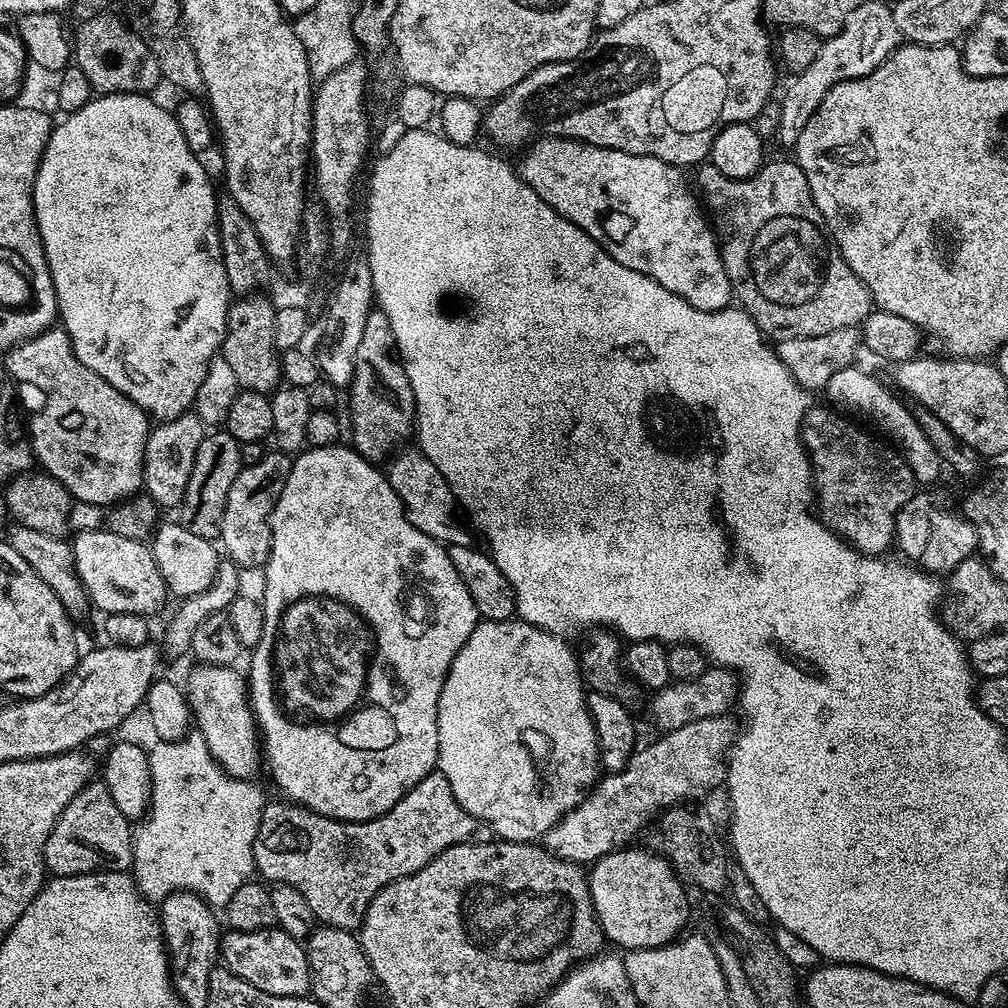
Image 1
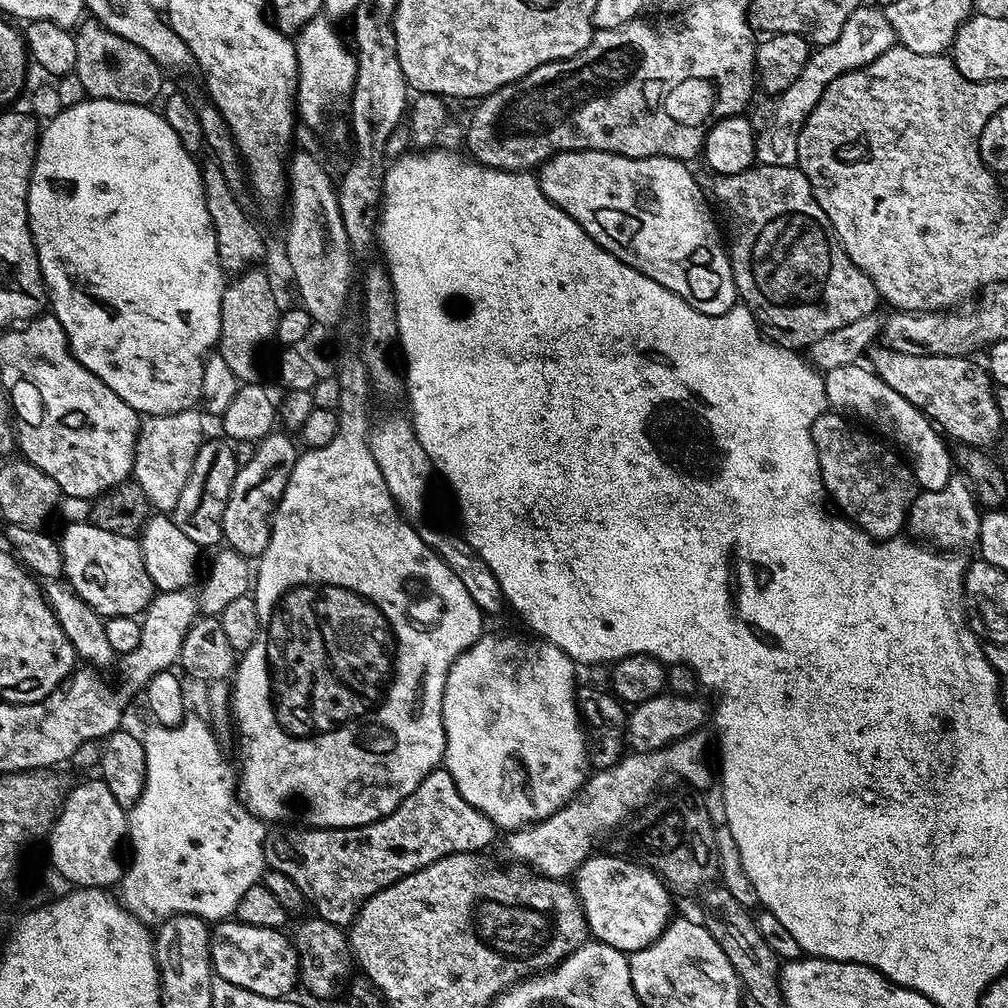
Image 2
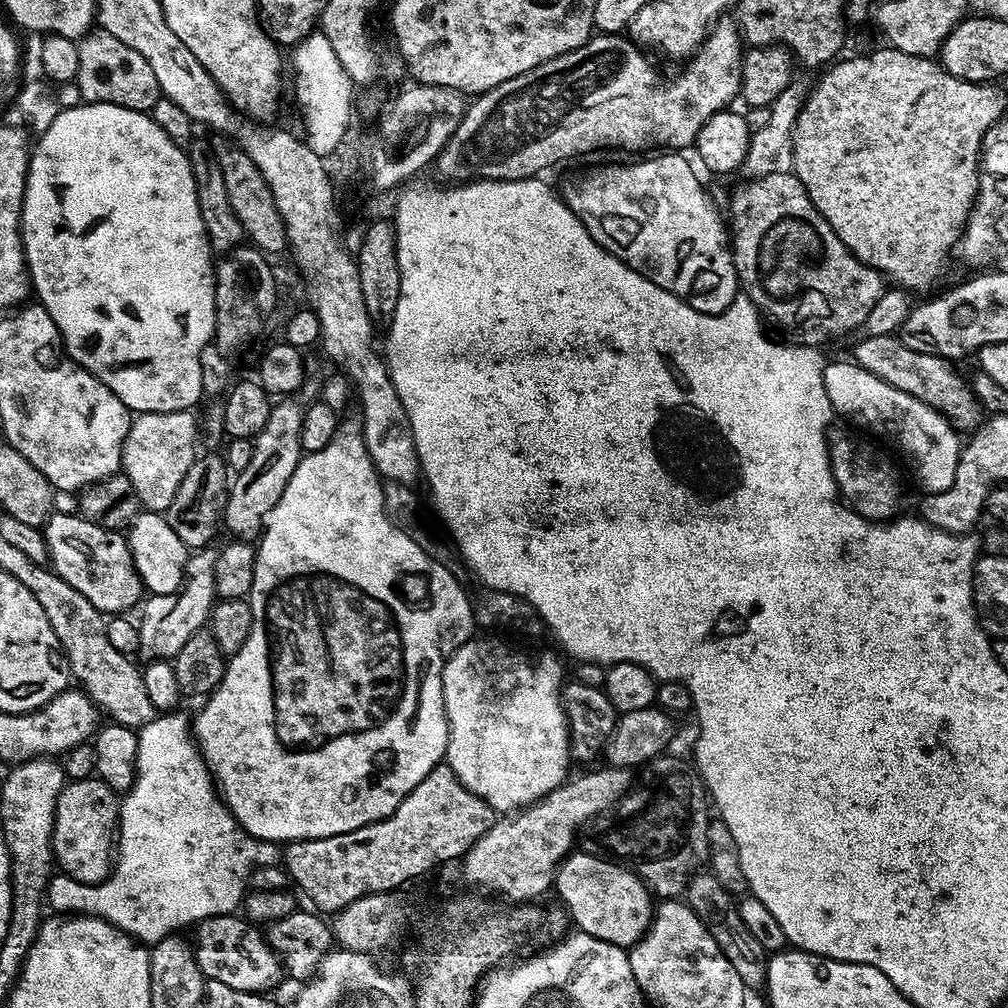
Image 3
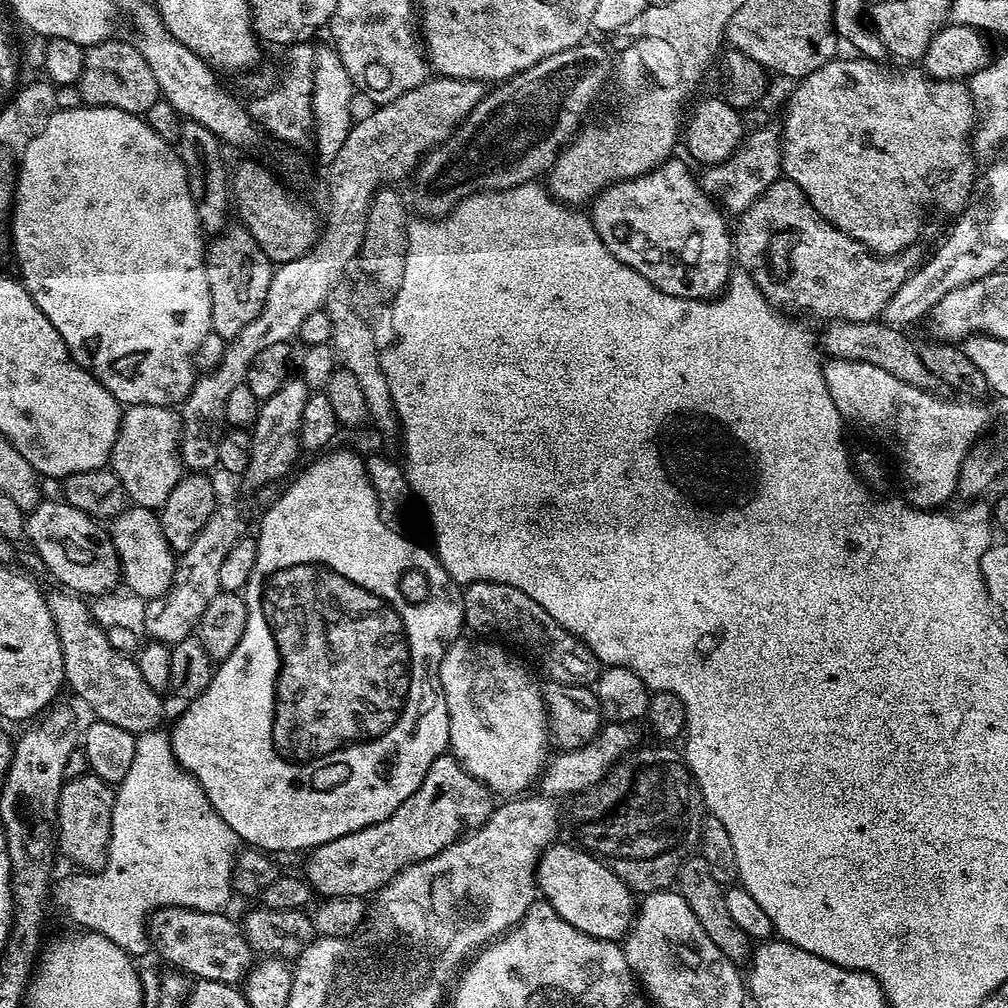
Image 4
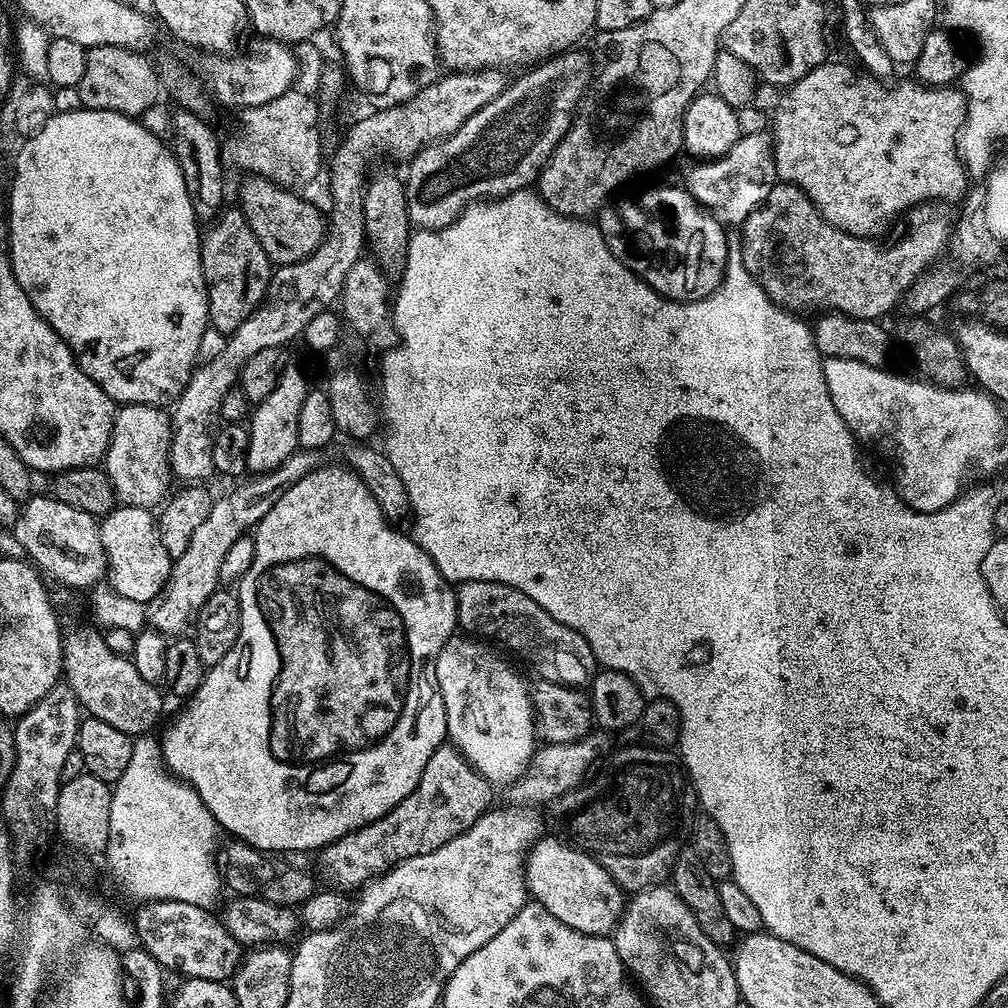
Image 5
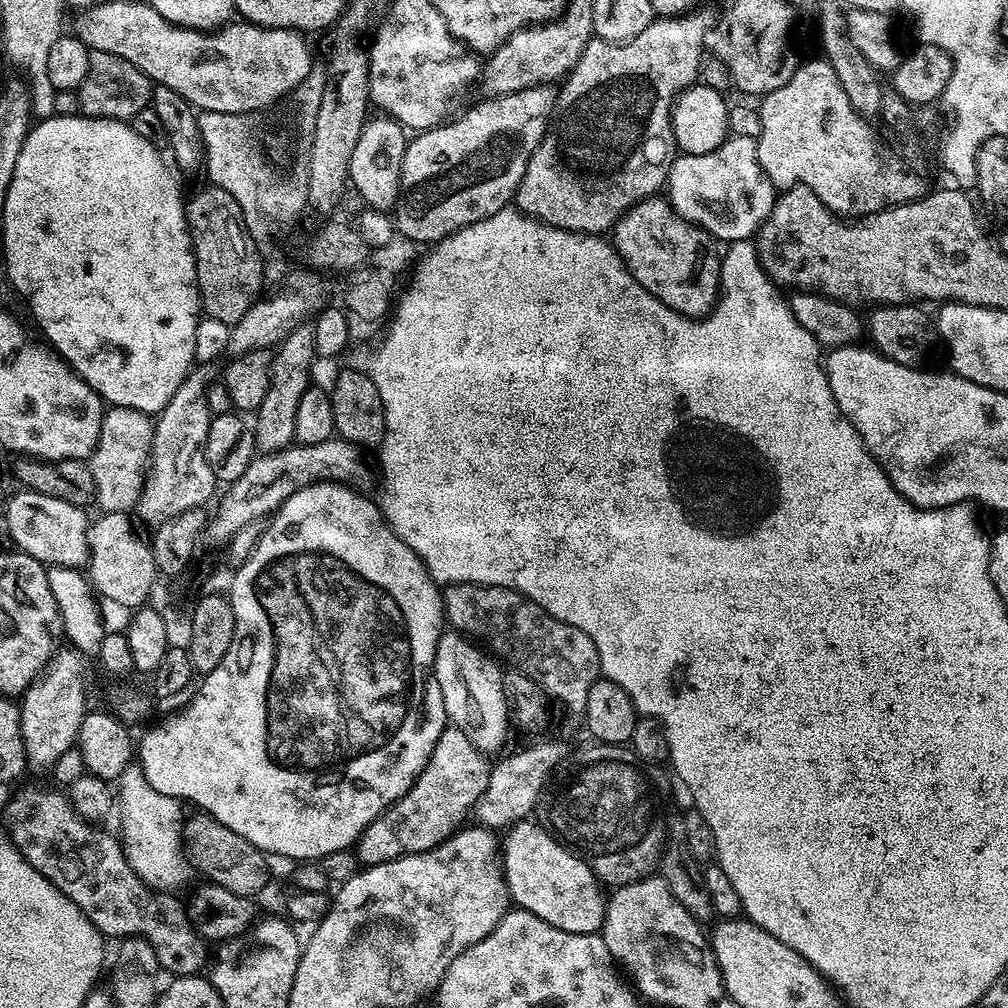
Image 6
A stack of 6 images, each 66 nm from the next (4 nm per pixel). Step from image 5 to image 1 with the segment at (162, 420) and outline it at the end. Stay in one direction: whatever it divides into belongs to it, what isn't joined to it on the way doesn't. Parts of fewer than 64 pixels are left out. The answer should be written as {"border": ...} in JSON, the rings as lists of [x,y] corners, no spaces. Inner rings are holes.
{"border":[[[189,410],[183,416],[173,420],[157,423],[148,433],[148,441],[144,447],[144,482],[143,491],[151,496],[161,509],[179,509],[184,502],[186,486],[190,482],[190,474],[194,470],[194,458],[198,454],[198,446],[202,446],[206,435],[206,425],[200,421],[195,411]]]}

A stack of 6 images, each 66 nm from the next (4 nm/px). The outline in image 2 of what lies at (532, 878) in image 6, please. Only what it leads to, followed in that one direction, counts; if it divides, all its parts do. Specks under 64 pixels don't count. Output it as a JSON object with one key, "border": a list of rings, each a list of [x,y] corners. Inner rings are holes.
{"border":[[[593,854],[574,874],[576,896],[584,910],[591,935],[614,950],[631,954],[650,946],[673,919],[673,893],[657,872],[620,854]]]}

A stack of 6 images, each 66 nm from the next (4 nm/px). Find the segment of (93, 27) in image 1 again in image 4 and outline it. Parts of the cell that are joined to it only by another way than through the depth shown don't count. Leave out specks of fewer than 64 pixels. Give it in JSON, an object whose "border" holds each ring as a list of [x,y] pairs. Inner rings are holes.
{"border":[[[109,38],[85,47],[82,62],[82,78],[79,82],[80,99],[93,108],[117,108],[133,114],[147,114],[154,102],[162,99],[158,78],[150,70],[146,58],[135,43]]]}

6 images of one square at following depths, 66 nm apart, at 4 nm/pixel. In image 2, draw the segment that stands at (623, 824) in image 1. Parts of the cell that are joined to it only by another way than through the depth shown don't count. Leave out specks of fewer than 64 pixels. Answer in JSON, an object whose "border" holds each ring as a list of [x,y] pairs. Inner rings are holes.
{"border":[[[693,734],[682,737],[680,740],[668,744],[662,749],[654,749],[653,752],[629,751],[620,757],[620,761],[609,768],[602,768],[593,771],[588,779],[584,781],[584,787],[580,789],[578,795],[562,805],[554,814],[550,814],[545,820],[538,820],[534,824],[529,824],[527,828],[518,828],[507,833],[508,841],[504,848],[508,851],[508,860],[517,864],[523,864],[532,869],[533,872],[550,876],[555,880],[568,880],[579,868],[582,862],[586,862],[589,856],[593,855],[596,840],[600,840],[604,835],[615,833],[629,819],[630,814],[635,814],[649,803],[657,795],[660,783],[667,776],[677,776],[680,780],[689,780],[693,784],[691,787],[704,788],[708,783],[713,783],[714,772],[708,769],[708,760],[704,757],[704,747],[708,740],[703,734]]]}

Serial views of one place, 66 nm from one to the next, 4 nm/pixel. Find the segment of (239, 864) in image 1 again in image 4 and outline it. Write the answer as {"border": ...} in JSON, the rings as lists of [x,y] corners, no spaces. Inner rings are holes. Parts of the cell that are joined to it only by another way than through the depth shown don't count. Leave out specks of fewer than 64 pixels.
{"border":[[[164,730],[142,733],[137,735],[134,762],[130,766],[126,778],[118,786],[118,798],[112,807],[112,829],[110,830],[110,842],[108,843],[108,861],[95,874],[64,876],[61,880],[59,877],[51,889],[50,900],[53,905],[56,903],[74,923],[81,924],[81,929],[102,934],[106,938],[110,938],[110,942],[117,944],[129,956],[139,958],[139,956],[144,956],[147,952],[150,952],[146,935],[146,921],[156,909],[189,908],[199,912],[219,912],[227,909],[228,899],[233,899],[234,896],[232,891],[232,867],[236,861],[236,853],[241,851],[241,848],[242,841],[240,837],[234,834],[234,830],[230,830],[230,826],[226,826],[226,822],[222,822],[222,818],[214,810],[210,798],[206,798],[199,782],[181,764],[176,763],[176,756],[172,753],[172,742],[169,733]]]}

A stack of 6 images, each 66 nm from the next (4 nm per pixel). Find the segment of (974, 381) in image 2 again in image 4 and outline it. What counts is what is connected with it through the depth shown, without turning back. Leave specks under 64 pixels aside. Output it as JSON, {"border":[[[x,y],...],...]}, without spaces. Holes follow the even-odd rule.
{"border":[[[879,319],[867,320],[866,322],[846,322],[841,320],[829,323],[825,328],[828,329],[824,332],[822,348],[831,359],[866,362],[870,366],[878,366],[878,370],[886,370],[886,374],[894,374],[894,378],[898,378],[907,384],[927,389],[933,387],[933,377],[929,376],[917,345],[915,343],[912,345],[904,337],[905,333],[901,329],[892,328]]]}

